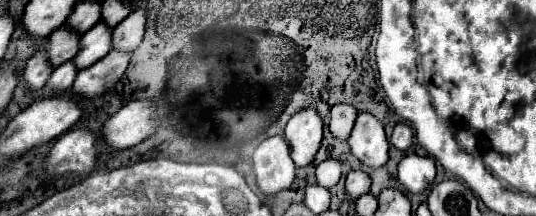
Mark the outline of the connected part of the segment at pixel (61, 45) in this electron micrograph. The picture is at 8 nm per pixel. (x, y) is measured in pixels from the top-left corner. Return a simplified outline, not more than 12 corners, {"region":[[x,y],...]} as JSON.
{"region":[[68,25],[50,33],[52,67],[76,57],[82,35]]}

